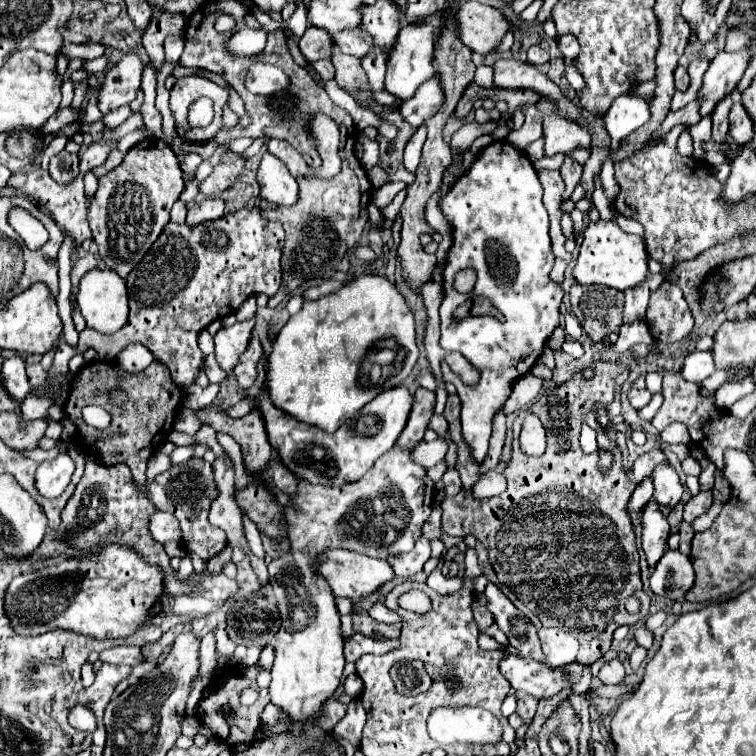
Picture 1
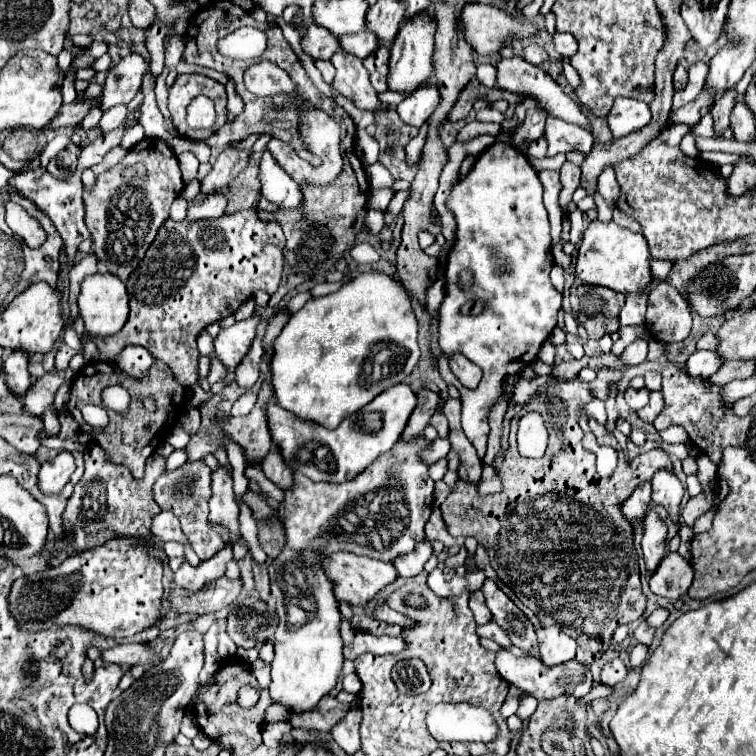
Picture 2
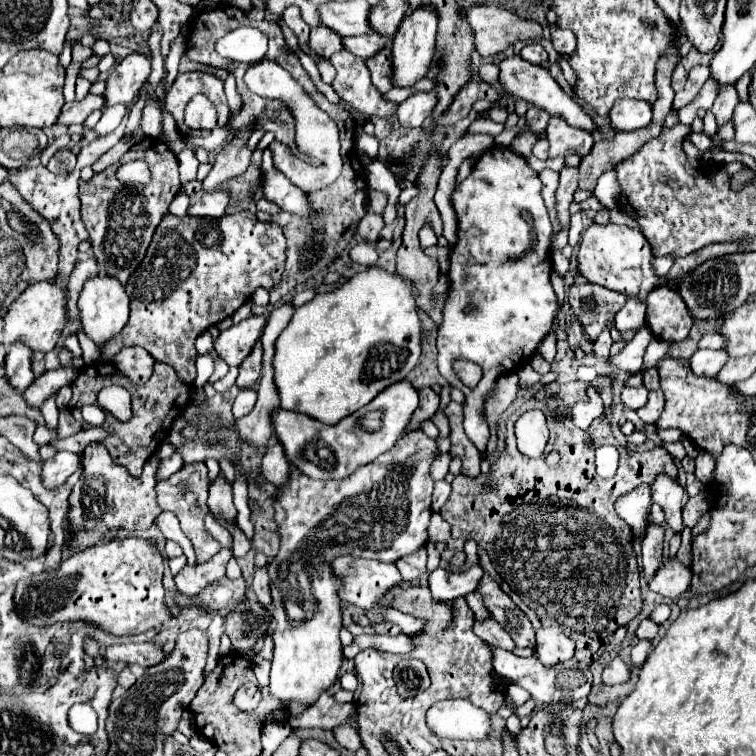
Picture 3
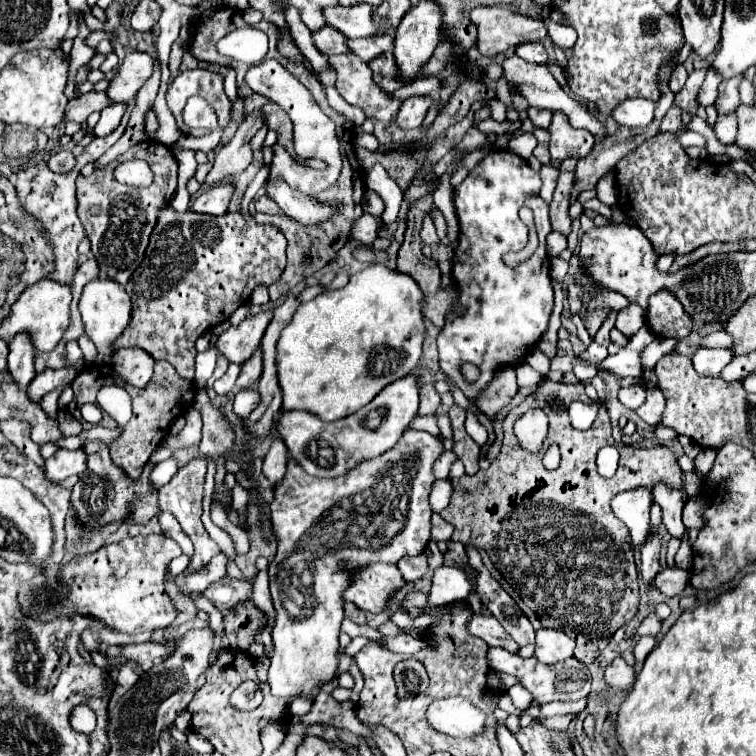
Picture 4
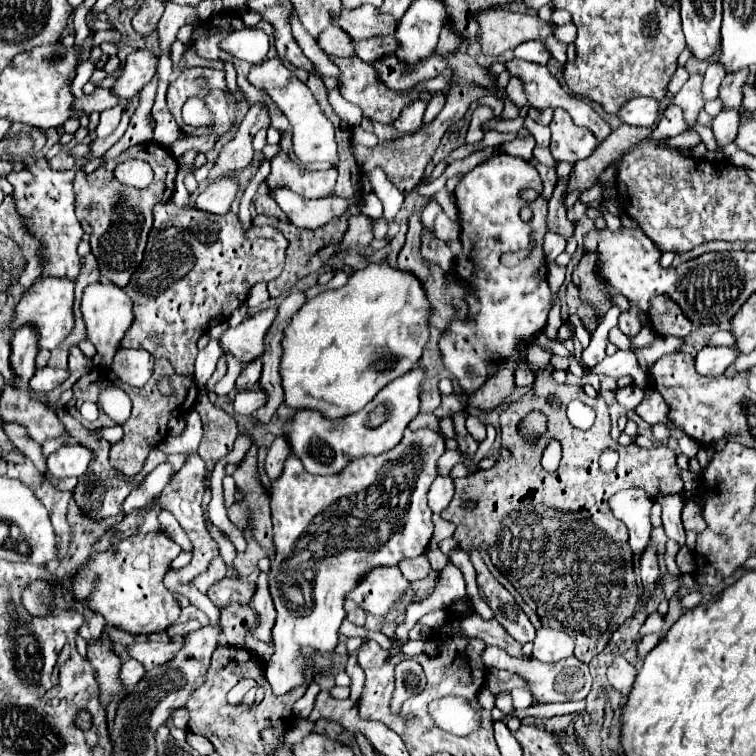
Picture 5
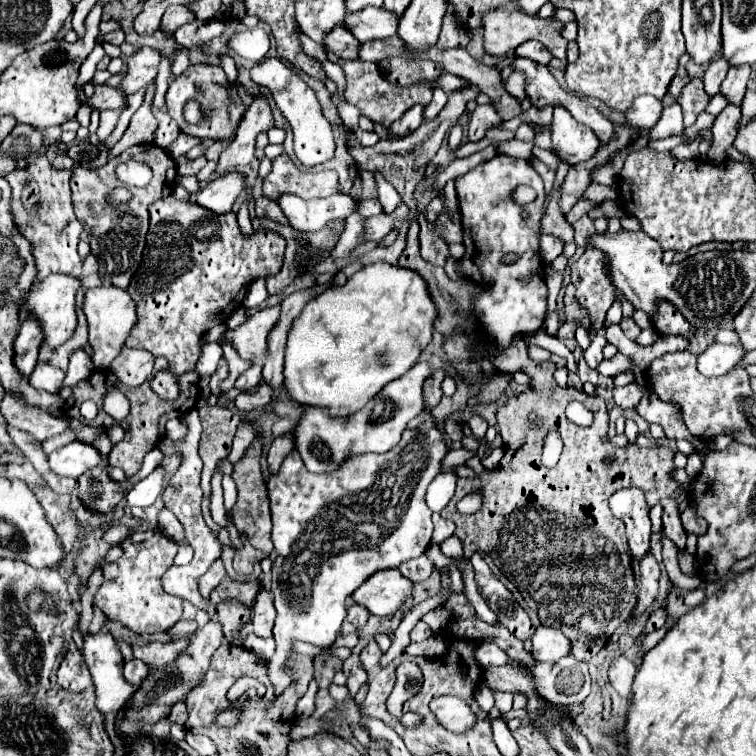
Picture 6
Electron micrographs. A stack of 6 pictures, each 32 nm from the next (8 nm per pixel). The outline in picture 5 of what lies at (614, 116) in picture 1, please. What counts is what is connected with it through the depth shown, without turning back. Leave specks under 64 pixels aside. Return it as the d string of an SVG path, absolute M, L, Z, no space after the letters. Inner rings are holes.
M634 98L628 100L616 116L630 126L652 126L656 122L656 112L658 112L658 102L648 100L648 98Z

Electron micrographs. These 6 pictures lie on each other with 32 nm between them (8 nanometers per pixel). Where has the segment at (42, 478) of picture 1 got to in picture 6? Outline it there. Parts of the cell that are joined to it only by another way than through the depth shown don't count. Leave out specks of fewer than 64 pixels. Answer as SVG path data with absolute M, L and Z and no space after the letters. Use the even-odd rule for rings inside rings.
M78 440L54 450L48 456L50 470L56 476L72 476L72 478L82 476L84 472L94 468L98 462L100 462L100 456L96 456L96 450Z

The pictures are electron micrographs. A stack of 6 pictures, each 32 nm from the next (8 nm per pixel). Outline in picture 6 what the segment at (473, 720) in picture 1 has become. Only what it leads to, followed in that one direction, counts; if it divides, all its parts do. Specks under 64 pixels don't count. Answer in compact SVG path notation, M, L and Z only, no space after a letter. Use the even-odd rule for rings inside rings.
M440 696L432 700L430 710L436 716L438 724L454 734L470 730L476 722L476 714L470 710L470 706L456 696Z

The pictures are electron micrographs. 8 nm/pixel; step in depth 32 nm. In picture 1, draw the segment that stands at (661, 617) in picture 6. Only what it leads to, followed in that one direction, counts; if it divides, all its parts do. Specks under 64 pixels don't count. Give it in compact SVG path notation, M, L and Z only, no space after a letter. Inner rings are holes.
M642 624L640 628L636 628L636 632L634 632L634 640L636 640L636 644L638 646L642 646L642 648L650 648L652 646L652 632Z

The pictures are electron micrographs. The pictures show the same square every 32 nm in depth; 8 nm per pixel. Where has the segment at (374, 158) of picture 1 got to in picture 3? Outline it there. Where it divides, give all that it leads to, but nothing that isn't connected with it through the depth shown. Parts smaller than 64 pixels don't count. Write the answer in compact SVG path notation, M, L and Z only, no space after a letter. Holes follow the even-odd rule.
M358 130L358 132L356 132L356 148L360 148L364 154L368 154L368 158L376 160L379 142L374 136L368 136L366 132Z

